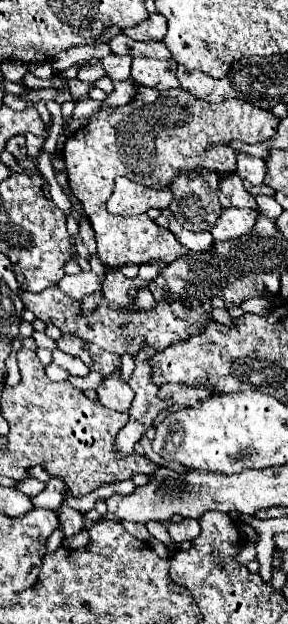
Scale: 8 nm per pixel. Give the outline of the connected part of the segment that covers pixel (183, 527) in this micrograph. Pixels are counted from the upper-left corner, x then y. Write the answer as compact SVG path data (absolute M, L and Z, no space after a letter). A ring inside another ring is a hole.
M184 518L179 523L172 522L170 525L170 537L175 545L183 541L191 541L200 534L200 524L198 520Z

